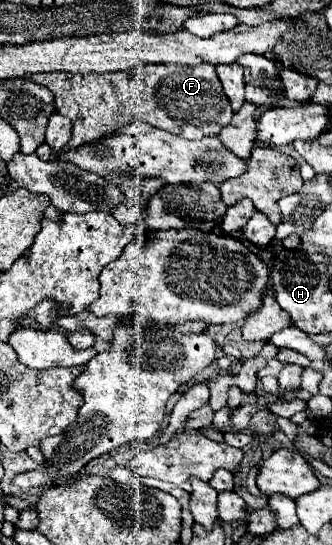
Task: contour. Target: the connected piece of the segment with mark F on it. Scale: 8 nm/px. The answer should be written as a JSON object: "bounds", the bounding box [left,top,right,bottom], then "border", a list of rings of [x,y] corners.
{"bounds":[30,64,234,152],"border":[[[150,64],[144,68],[106,74],[42,72],[32,74],[30,78],[52,90],[56,112],[72,120],[72,138],[60,152],[108,138],[108,134],[118,132],[134,120],[148,122],[154,128],[178,134],[186,140],[198,140],[218,134],[234,114],[216,76],[216,66],[210,64]]]}

